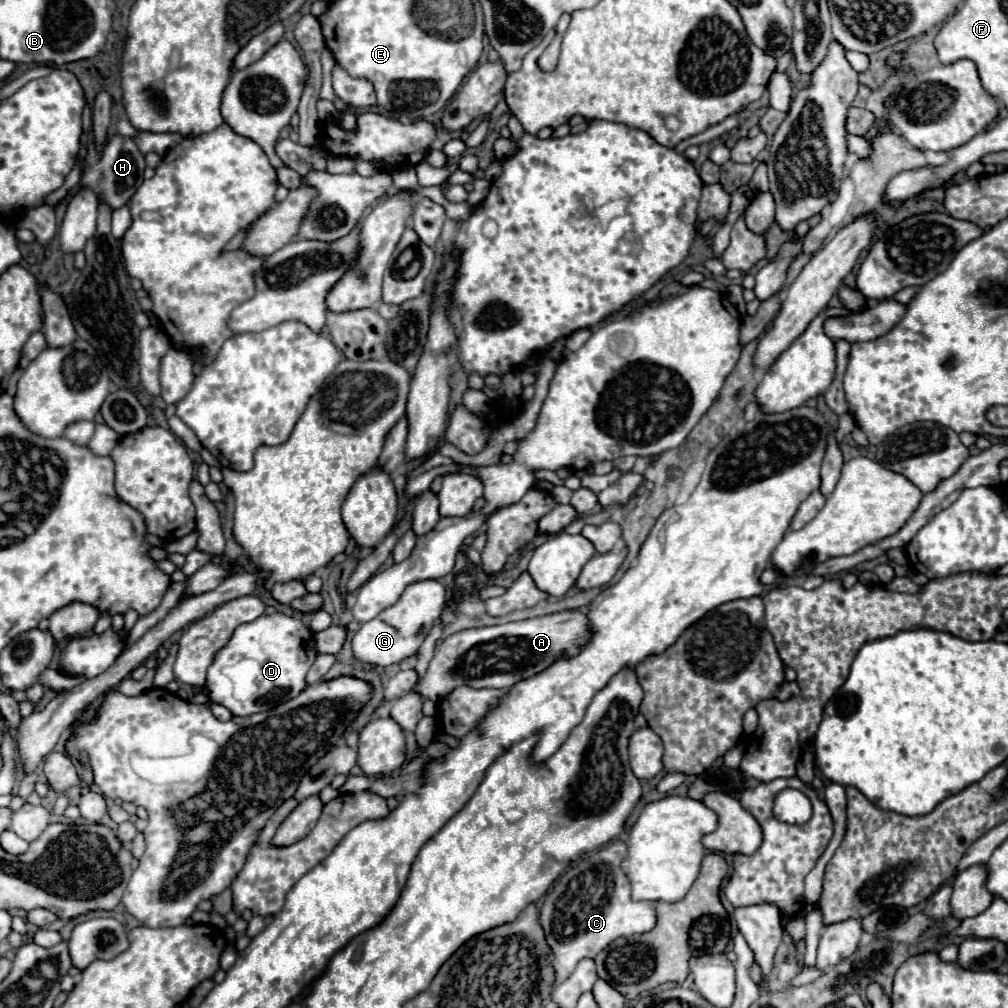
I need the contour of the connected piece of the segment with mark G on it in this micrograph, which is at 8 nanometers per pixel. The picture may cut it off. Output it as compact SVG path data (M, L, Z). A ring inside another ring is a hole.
M425 579L425 581L411 583L395 605L381 611L379 617L361 625L361 629L353 637L355 657L371 665L385 667L391 663L399 663L405 657L417 653L423 639L429 635L433 623L441 617L445 601L447 601L447 589L441 581Z

